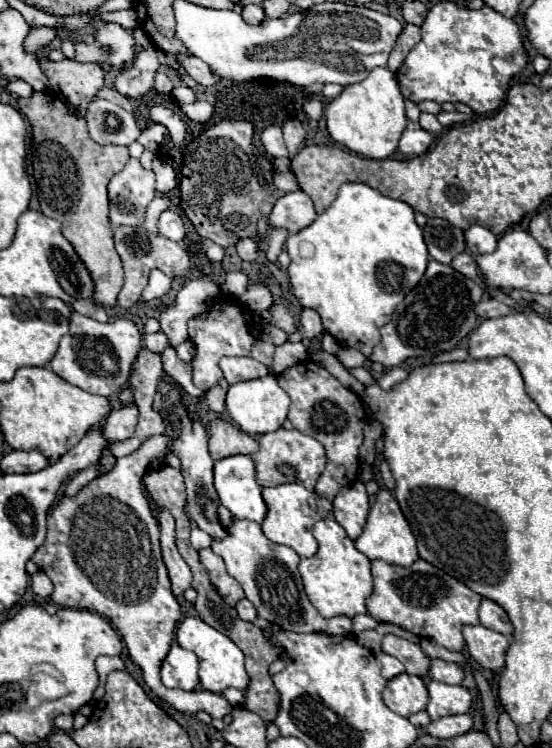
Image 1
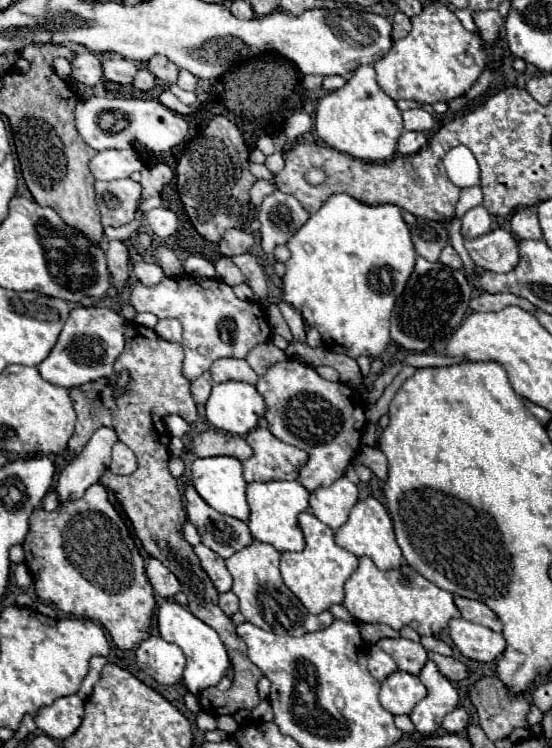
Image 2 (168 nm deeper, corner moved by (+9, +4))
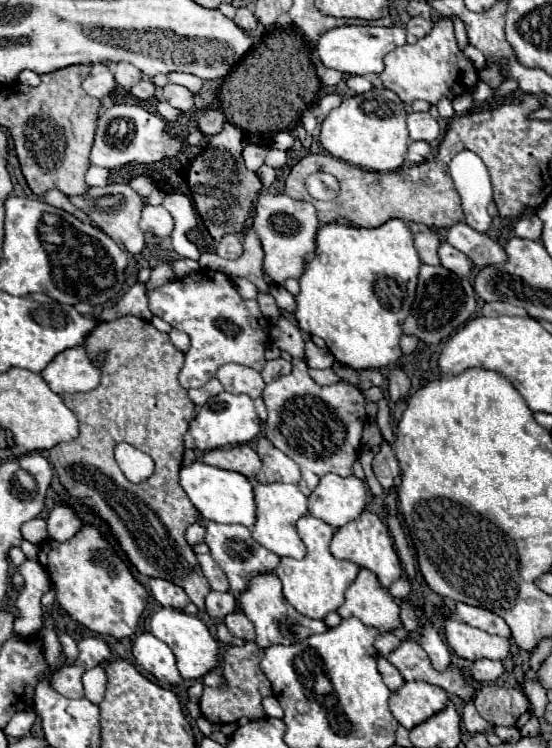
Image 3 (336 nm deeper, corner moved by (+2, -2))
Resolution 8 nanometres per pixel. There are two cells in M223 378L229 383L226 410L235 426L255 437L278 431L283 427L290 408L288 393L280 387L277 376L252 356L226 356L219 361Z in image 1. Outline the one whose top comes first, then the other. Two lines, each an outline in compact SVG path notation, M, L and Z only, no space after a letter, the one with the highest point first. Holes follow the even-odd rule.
M226 356L220 359L219 367L223 372L223 378L229 385L271 374L271 370L266 365L252 356Z
M275 374L234 383L230 385L228 394L226 394L226 410L233 424L244 433L255 437L278 431L280 427L283 427L282 424L287 419L290 404L288 393L280 387Z

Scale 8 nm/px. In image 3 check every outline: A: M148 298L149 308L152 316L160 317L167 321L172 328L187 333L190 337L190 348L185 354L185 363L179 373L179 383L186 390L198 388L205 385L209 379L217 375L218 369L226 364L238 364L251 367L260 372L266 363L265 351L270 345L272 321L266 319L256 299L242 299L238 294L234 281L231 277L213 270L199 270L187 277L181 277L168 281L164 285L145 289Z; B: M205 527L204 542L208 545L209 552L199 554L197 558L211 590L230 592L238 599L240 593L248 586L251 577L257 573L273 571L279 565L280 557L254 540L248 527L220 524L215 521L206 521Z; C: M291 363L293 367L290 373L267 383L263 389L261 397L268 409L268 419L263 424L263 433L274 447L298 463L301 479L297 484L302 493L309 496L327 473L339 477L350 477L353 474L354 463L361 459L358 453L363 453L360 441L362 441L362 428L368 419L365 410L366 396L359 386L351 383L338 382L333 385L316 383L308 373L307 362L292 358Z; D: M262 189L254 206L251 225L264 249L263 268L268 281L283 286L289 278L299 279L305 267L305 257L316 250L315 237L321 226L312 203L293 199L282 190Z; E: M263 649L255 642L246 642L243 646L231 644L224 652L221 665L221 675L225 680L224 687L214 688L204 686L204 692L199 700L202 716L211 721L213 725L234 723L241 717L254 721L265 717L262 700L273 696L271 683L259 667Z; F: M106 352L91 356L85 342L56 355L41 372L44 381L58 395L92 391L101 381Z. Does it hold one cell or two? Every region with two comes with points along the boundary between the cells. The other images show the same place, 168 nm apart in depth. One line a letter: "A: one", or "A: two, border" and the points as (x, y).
A: one
B: two, border (209, 551), (209, 555), (227, 577), (229, 591)
C: one
D: one
E: one
F: one

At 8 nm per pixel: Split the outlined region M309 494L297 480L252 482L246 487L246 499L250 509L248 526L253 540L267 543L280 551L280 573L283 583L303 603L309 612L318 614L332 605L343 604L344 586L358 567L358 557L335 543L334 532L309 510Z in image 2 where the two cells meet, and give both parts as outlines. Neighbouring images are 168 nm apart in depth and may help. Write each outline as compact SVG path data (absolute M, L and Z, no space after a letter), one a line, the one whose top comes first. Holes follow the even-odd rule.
M297 480L252 482L246 487L246 499L250 509L248 526L253 540L267 543L283 552L300 552L305 548L305 539L299 528L298 515L309 509L309 494Z
M310 510L298 515L305 548L300 552L280 552L280 573L283 583L303 603L309 612L318 614L332 605L343 604L344 586L358 567L358 557L335 543L334 532L315 517Z

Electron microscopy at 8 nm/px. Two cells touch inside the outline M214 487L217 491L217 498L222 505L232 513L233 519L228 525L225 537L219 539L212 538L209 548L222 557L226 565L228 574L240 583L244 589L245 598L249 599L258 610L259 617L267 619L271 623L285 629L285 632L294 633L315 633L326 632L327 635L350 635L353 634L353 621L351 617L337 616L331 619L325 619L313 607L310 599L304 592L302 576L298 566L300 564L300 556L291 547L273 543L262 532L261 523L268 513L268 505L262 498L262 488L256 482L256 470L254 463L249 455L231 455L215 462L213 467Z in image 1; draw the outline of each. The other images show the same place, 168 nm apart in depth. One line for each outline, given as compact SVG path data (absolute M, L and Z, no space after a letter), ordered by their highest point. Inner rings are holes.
M231 455L215 462L213 467L214 487L217 491L217 498L222 505L237 519L248 519L262 523L268 513L268 505L262 498L262 488L256 482L256 470L249 455Z
M233 517L225 537L212 538L209 548L222 557L228 574L240 583L245 598L254 604L259 617L276 623L284 628L285 632L326 632L327 635L334 636L353 634L351 617L337 616L325 619L318 613L304 592L302 576L298 569L300 556L291 547L270 541L262 532L260 523Z

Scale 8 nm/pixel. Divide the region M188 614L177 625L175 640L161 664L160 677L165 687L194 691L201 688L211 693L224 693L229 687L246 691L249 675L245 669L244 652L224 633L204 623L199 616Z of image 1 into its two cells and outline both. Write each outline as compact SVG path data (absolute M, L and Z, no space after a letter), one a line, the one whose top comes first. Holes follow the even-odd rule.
M186 614L179 621L175 640L183 649L196 654L199 662L201 688L219 694L224 693L229 687L245 692L249 685L249 675L245 669L244 652L227 635L204 623L204 620L199 619L199 616L192 615L193 617L188 617Z
M176 640L162 661L160 677L164 686L170 689L178 688L184 691L201 689L196 654L180 647Z

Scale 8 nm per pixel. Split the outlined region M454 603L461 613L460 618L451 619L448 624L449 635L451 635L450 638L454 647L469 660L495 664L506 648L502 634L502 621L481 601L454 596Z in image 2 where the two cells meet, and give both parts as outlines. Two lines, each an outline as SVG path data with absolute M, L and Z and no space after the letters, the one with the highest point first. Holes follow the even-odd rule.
M454 596L454 603L461 613L460 618L483 625L492 631L502 632L502 621L485 603L458 596Z
M462 618L451 619L448 628L454 647L469 660L495 664L505 651L506 642L502 632Z

